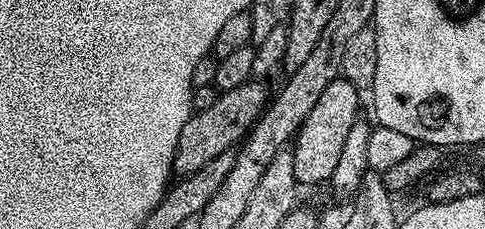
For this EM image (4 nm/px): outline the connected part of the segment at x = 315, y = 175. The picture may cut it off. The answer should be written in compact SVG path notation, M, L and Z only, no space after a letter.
M340 75L333 83L329 83L329 87L325 87L325 92L317 98L317 103L313 103L313 111L305 115L305 123L293 138L293 171L300 186L330 182L345 139L348 138L353 123L360 120L359 97L361 90Z

